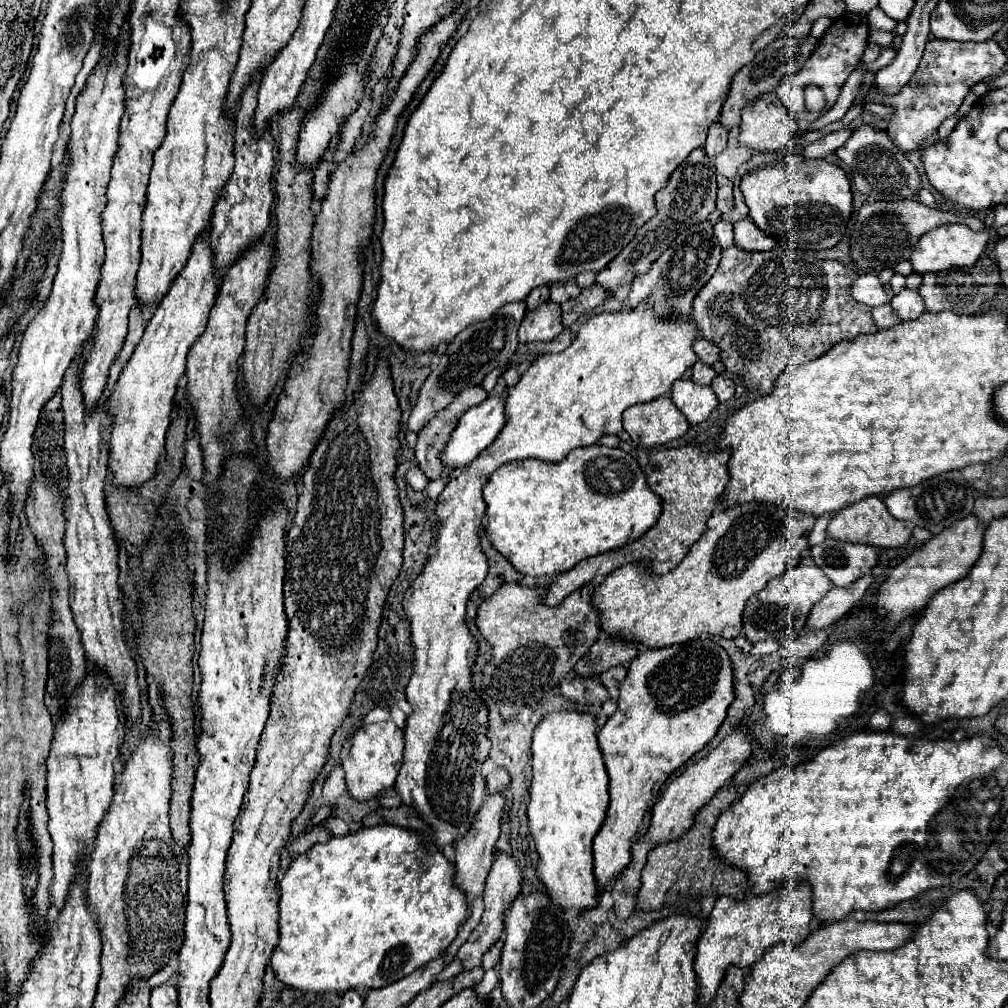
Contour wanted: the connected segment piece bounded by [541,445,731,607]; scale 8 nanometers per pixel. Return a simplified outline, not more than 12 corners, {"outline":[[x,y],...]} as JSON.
{"outline":[[729,451],[651,453],[643,467],[663,501],[657,523],[617,551],[547,581],[541,601],[627,563],[669,573],[703,535],[729,481]]}

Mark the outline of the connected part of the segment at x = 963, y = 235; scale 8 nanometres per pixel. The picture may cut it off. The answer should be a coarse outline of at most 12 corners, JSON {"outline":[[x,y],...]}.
{"outline":[[943,225],[913,249],[915,273],[973,267],[987,231]]}

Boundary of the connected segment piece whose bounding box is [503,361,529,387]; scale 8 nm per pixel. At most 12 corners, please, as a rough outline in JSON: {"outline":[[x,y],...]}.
{"outline":[[529,363],[511,367],[505,371],[507,387],[515,387],[521,375],[527,371]]}

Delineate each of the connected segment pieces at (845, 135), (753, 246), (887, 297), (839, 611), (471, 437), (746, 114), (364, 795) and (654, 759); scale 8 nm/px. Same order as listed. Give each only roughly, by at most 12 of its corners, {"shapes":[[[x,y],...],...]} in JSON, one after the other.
{"shapes":[[[839,129],[803,149],[805,159],[825,159],[849,139]],[[751,219],[735,223],[735,243],[745,251],[771,251],[775,241]],[[861,275],[851,295],[869,307],[885,305],[893,291],[877,275]],[[873,575],[849,587],[831,587],[811,611],[807,625],[825,629],[861,601]],[[487,397],[459,419],[441,459],[465,467],[507,421],[505,399]],[[777,93],[747,103],[739,131],[743,147],[783,149],[797,125]],[[363,725],[341,765],[357,801],[393,787],[403,765],[403,731]],[[723,647],[643,649],[599,731],[601,893],[733,703]]]}

